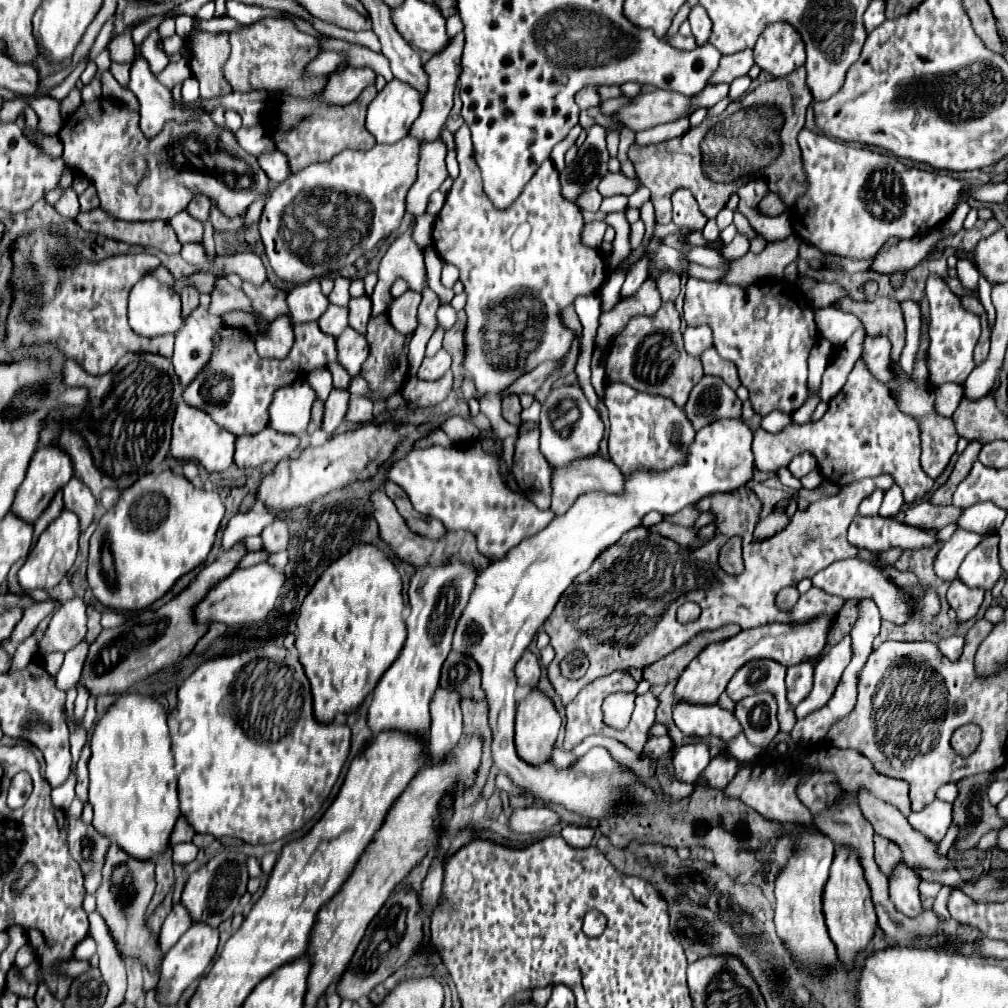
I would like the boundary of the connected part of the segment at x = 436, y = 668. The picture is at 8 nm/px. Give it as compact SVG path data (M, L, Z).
M452 556L452 560L442 566L416 568L416 572L412 574L408 584L408 638L396 662L386 670L386 674L374 688L372 704L368 710L368 726L372 734L378 734L382 730L400 730L428 736L430 698L438 688L440 668L452 648L452 636L462 610L466 608L476 586L476 576L476 566L460 560L458 556Z

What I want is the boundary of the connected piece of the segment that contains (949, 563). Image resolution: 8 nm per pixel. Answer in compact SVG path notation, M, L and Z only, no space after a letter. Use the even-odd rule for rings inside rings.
M956 530L948 542L940 546L940 552L934 562L934 572L942 580L954 580L956 572L966 558L966 554L982 542L982 536L970 530Z

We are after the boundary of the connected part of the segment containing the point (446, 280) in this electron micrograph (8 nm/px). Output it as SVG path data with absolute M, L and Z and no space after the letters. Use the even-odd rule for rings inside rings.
M444 262L444 268L442 268L442 284L446 288L452 288L456 282L458 282L458 270L454 266L450 266L448 262Z

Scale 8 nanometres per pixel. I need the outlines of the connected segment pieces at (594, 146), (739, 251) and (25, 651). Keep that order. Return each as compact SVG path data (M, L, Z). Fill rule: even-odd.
M592 126L584 144L578 148L574 162L560 172L562 198L576 202L582 192L594 190L608 174L608 160L610 156L606 150L606 132L602 126Z
M736 234L736 238L734 238L728 246L724 246L720 252L722 252L722 256L728 260L728 264L730 264L730 262L734 262L738 256L744 256L744 254L748 252L748 248L750 248L750 240L748 240L746 236L742 236L742 234Z
M28 636L28 638L26 638L24 642L20 642L20 646L16 648L10 670L22 670L22 668L32 660L32 656L36 654L36 650L38 650L36 638L34 638L34 636Z

